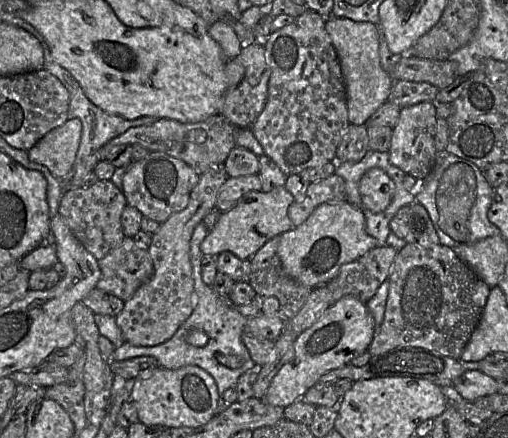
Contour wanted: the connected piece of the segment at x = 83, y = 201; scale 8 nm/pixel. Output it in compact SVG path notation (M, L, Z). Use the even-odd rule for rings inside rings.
M98 181L88 188L67 189L62 194L59 214L75 238L98 261L116 248L125 235L121 215L127 202L123 192L111 181Z

